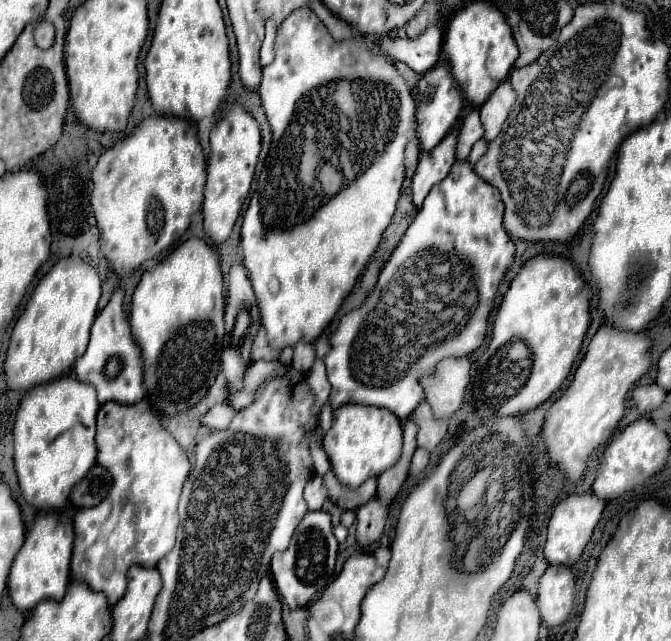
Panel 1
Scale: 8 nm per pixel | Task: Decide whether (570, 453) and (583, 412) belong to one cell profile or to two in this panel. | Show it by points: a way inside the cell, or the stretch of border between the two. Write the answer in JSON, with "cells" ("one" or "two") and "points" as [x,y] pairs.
{"cells":"one","points":[[572,448]]}

